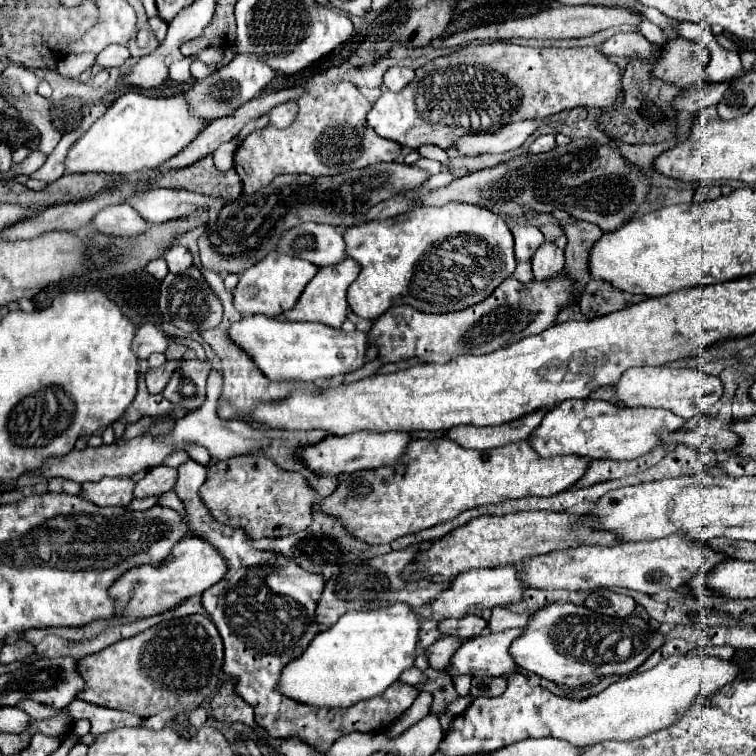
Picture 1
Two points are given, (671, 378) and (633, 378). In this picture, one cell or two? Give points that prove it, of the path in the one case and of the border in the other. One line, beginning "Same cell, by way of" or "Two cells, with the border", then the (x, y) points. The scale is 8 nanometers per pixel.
Same cell, by way of (652, 382)

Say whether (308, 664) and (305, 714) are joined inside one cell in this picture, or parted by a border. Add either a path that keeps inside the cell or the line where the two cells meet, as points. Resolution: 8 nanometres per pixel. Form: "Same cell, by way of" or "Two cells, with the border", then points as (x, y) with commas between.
Two cells, with the border (287, 695), (290, 696), (292, 699), (297, 699), (298, 701), (300, 701), (300, 703), (307, 703), (318, 707), (325, 707)

